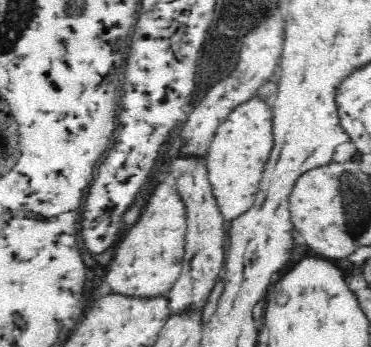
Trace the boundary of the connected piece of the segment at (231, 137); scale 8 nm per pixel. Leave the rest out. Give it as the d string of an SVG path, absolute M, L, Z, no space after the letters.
M255 96L228 114L215 131L206 154L206 169L225 221L233 221L247 212L259 192L264 166L274 146L273 108L270 101Z

